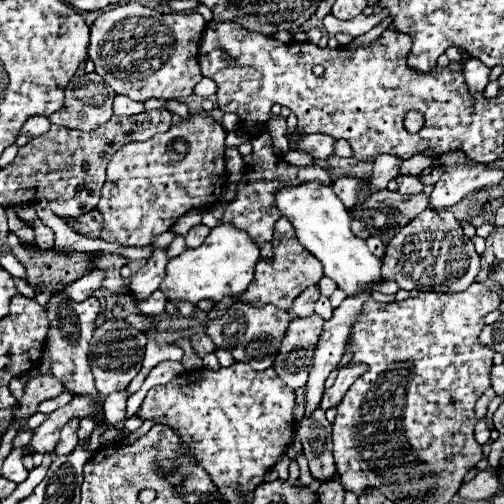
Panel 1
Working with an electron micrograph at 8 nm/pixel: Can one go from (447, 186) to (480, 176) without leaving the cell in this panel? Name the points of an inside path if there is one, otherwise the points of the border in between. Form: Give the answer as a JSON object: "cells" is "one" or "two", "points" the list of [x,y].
{"cells":"one","points":[[477,183]]}

